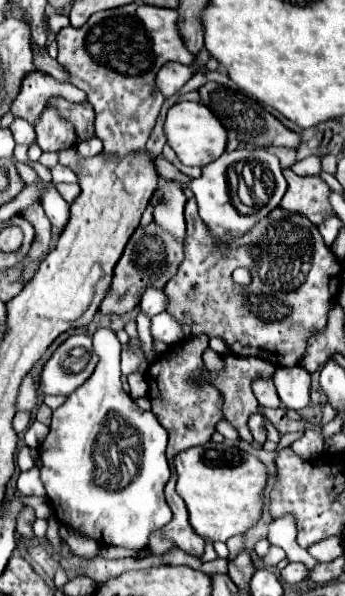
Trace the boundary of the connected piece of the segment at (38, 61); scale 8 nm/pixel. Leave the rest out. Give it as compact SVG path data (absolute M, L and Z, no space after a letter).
M35 45L31 47L33 49L33 65L43 71L43 73L49 73L51 77L55 77L57 81L67 81L67 71L55 61L49 57L47 49L35 49Z

